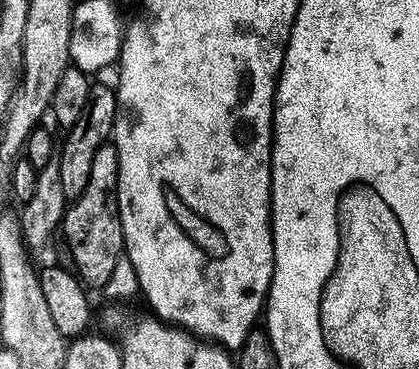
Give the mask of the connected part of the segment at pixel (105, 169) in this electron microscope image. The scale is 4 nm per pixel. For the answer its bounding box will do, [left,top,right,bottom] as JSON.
[65,143,124,290]

